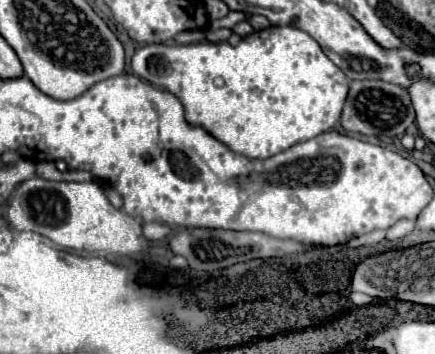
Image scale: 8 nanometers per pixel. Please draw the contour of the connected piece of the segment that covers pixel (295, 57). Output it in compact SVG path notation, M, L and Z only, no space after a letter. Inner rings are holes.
M267 27L241 39L237 47L229 43L167 45L151 43L131 57L133 73L153 85L175 93L185 105L185 119L205 127L213 137L249 159L267 159L299 141L307 141L329 131L341 115L349 91L345 73L321 51L319 43L295 27Z

